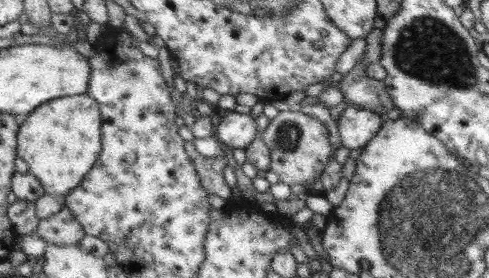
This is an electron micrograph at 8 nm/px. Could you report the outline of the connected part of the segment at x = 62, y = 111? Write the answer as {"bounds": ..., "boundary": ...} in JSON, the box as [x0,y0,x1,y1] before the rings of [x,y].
{"bounds":[17,92,102,198],"boundary":[[[87,92],[53,98],[37,106],[18,127],[17,157],[28,164],[27,172],[38,179],[45,194],[63,198],[96,164],[102,150],[99,106]]]}

